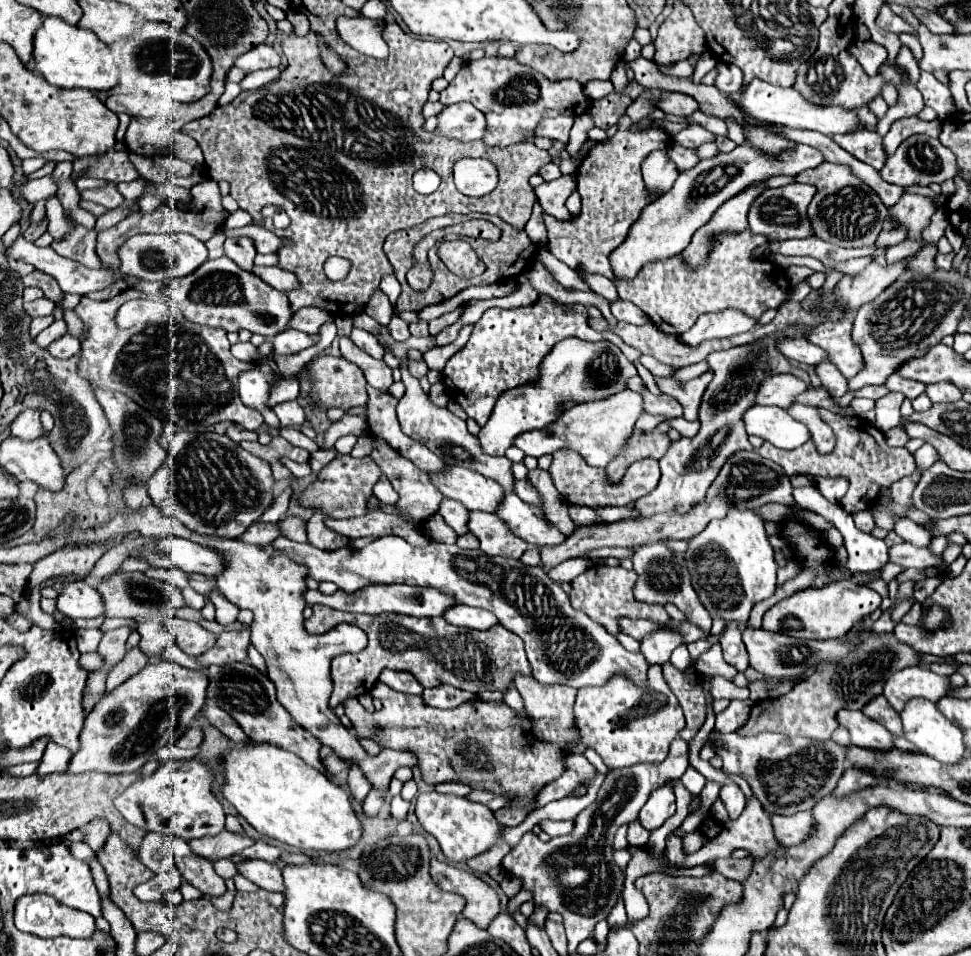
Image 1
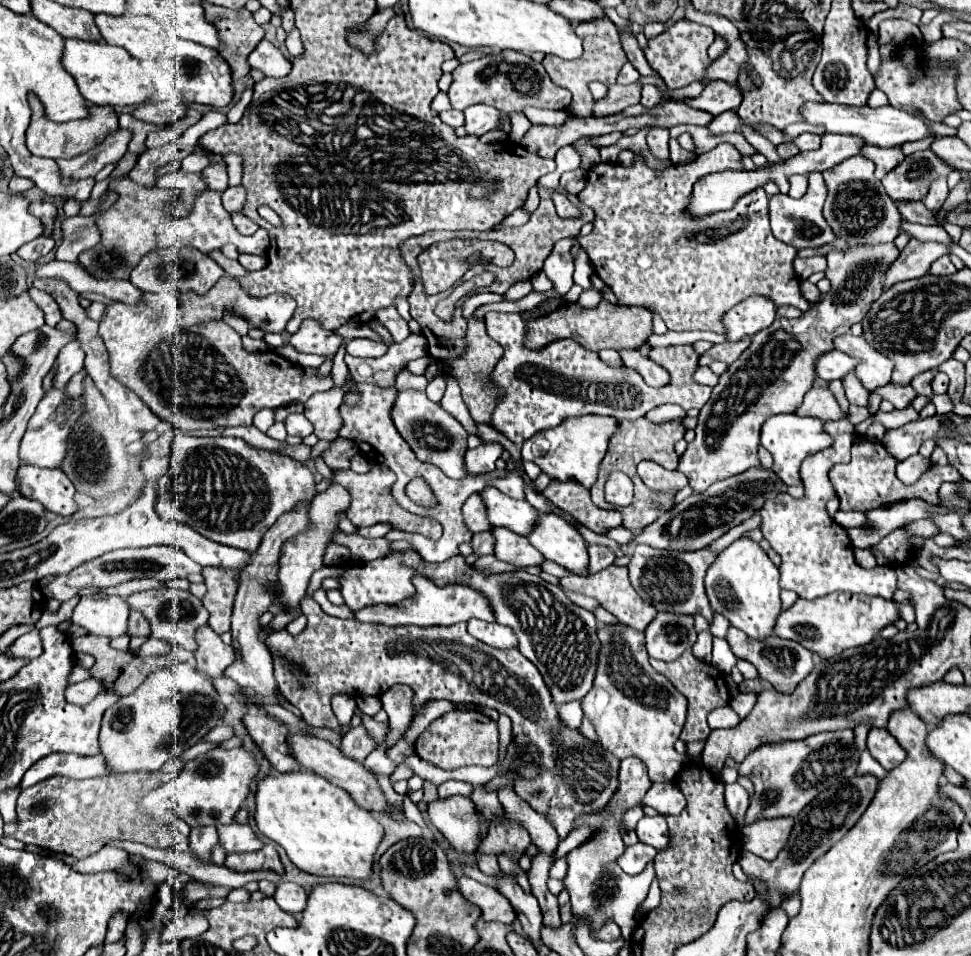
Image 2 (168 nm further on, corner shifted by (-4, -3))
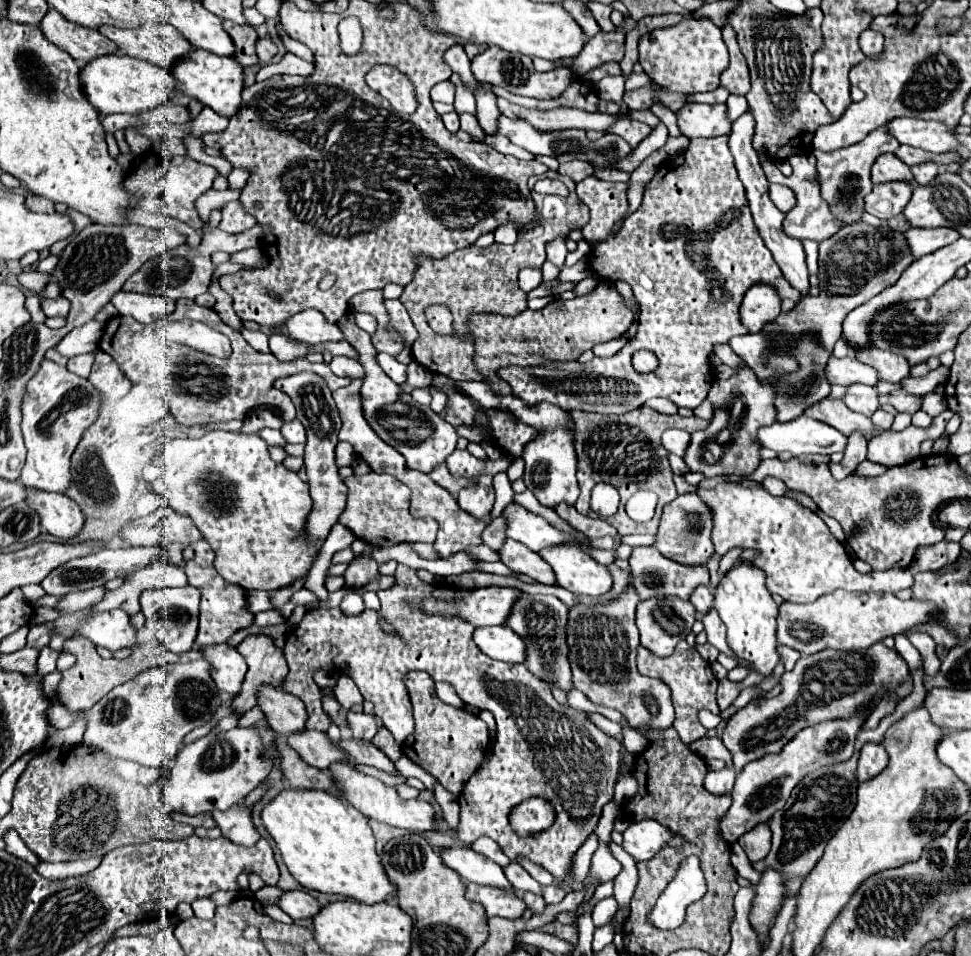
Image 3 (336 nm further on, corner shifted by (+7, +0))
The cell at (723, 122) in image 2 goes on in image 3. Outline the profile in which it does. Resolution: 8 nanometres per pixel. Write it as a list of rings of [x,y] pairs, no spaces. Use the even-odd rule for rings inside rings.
[[[727,24],[723,26],[723,38],[729,44],[729,56],[731,56],[731,64],[725,70],[725,74],[721,74],[721,86],[727,88],[731,94],[737,96],[745,96],[749,92],[749,68],[745,62],[745,56],[739,50],[737,44],[737,34],[735,30]]]

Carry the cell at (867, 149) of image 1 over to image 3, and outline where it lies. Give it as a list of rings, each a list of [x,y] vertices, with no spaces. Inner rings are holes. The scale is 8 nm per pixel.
[[[883,154],[881,158],[877,158],[877,162],[873,164],[873,170],[871,170],[871,180],[873,180],[873,184],[903,180],[911,186],[917,186],[909,166],[901,164],[901,160],[895,154]]]

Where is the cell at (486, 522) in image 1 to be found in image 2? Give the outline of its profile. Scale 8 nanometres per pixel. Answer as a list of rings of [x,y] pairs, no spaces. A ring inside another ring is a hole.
[[[492,527],[490,529],[494,537],[494,557],[506,563],[512,563],[514,567],[530,567],[530,565],[540,565],[544,561],[542,553],[538,549],[532,549],[526,537],[512,533],[502,527]]]

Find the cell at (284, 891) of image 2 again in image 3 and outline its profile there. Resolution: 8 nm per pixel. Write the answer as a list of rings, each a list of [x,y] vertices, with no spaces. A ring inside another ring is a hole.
[[[293,890],[293,892],[285,892],[281,896],[279,908],[289,914],[293,920],[311,920],[315,914],[319,914],[321,904],[307,892],[303,890]]]

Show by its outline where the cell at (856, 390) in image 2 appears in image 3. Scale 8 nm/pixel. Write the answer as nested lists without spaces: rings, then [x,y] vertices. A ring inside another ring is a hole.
[[[847,386],[843,402],[849,410],[859,412],[863,416],[873,416],[875,410],[879,410],[877,392],[871,386]]]

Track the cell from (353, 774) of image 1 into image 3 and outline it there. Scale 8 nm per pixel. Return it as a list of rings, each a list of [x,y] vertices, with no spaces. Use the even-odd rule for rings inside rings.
[[[381,728],[377,734],[375,734],[375,738],[371,740],[379,750],[383,750],[393,762],[395,760],[399,760],[401,756],[403,756],[403,752],[401,752],[401,748],[399,748],[399,744],[395,742],[395,738],[391,736],[391,732],[387,730],[387,728]]]

